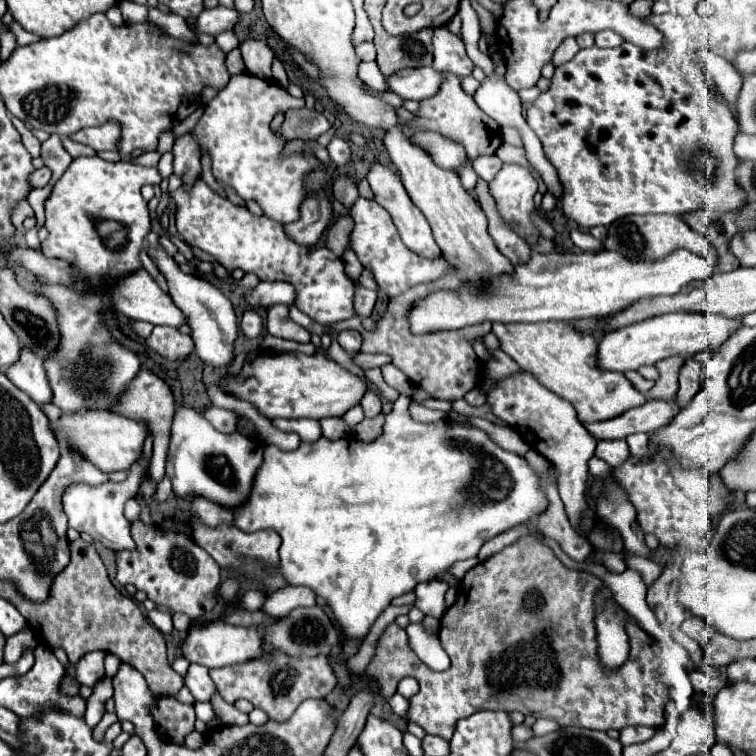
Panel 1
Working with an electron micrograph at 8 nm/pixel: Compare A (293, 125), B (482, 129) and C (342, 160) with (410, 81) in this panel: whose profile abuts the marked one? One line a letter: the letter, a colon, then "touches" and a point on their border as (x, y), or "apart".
A: apart
B: touches (437, 91)
C: apart

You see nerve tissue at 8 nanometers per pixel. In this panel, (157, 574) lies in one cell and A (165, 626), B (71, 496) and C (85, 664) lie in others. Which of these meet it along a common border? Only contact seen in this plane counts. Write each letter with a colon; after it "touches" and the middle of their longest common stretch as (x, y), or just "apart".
A: touches (164, 609)
B: touches (132, 539)
C: apart

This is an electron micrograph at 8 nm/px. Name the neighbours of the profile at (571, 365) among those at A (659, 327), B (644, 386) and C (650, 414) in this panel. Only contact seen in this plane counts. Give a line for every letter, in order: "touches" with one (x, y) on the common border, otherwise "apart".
A: touches (598, 364)
B: touches (633, 385)
C: touches (617, 415)

